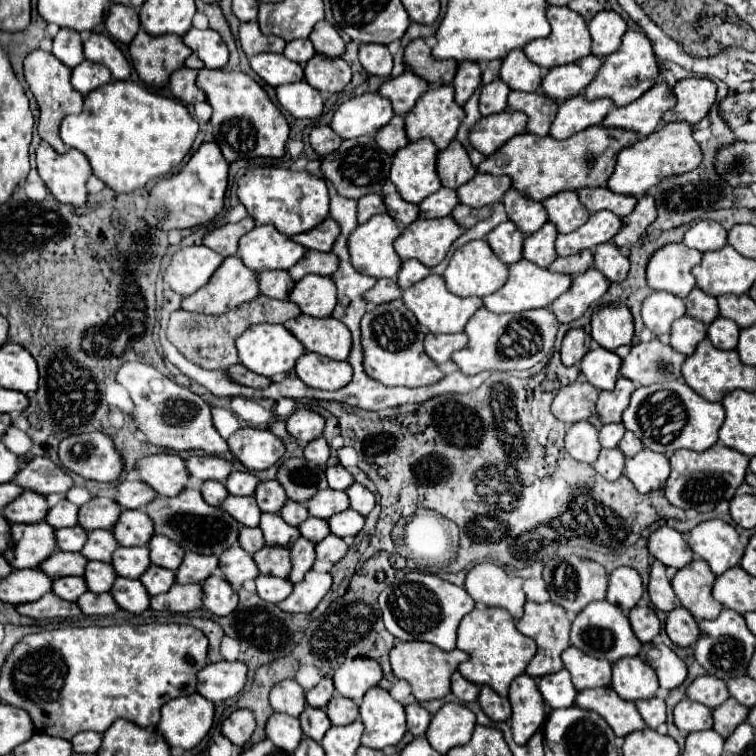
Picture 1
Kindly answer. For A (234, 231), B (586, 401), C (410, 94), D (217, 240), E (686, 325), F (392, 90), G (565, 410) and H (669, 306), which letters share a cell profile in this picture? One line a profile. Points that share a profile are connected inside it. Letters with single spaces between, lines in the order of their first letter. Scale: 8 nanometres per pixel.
A D
B G
C F
E
H

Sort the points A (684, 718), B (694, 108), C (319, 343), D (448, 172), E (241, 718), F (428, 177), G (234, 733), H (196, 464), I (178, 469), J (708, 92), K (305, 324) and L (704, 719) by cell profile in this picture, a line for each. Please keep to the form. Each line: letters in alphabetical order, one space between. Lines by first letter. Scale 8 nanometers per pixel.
A L
B J
C K
D
E G
F
H
I

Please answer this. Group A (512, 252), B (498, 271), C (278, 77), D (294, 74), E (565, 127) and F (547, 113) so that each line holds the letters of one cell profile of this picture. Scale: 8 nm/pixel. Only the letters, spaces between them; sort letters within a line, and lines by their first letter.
A
B
C D
E
F

